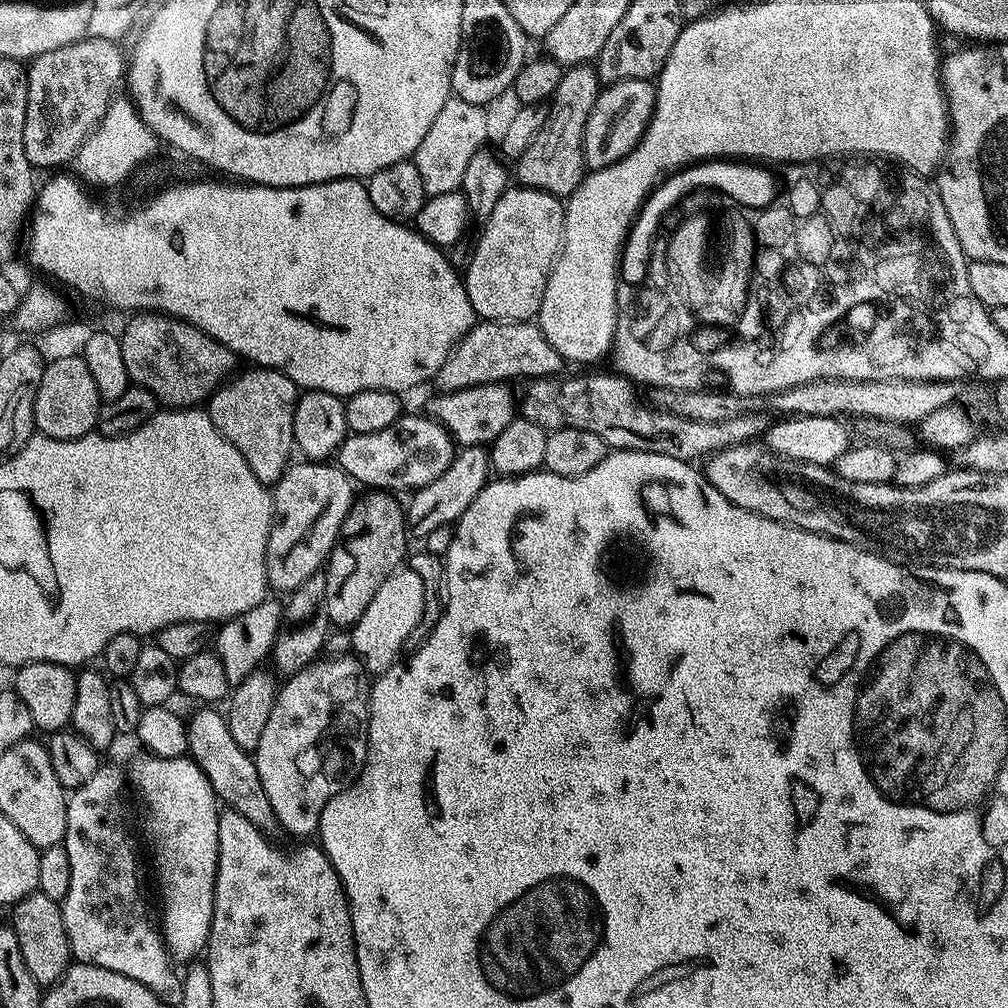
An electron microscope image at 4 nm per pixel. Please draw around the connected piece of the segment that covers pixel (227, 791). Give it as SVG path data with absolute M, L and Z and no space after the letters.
M200 706L197 709L197 712L192 717L189 715L186 720L187 755L199 766L202 774L206 774L216 799L221 805L242 814L242 818L249 820L255 828L275 829L277 823L274 806L270 806L270 798L266 798L266 790L262 790L262 778L258 778L255 759L246 750L242 750L238 742L234 742L234 734L230 734L228 721L223 711L212 706Z

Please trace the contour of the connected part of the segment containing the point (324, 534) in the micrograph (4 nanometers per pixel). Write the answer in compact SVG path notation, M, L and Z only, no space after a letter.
M310 459L300 462L304 464L296 463L289 463L284 477L271 489L272 529L266 542L266 574L269 589L276 591L277 588L283 594L290 594L298 586L302 586L306 578L317 575L327 565L328 556L340 539L340 528L354 503L354 482L335 463Z

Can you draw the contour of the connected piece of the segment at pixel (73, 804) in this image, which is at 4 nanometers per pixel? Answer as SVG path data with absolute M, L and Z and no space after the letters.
M104 762L94 774L90 774L81 788L75 789L68 796L63 845L70 858L70 890L66 890L66 898L62 902L66 938L70 942L73 961L126 974L126 978L142 982L142 986L159 996L165 1005L176 1006L180 1003L181 977L172 969L174 961L168 955L168 945L164 943L157 921L154 916L152 920L147 906L140 901L140 880L136 877L136 844L124 825L124 812L120 809L124 784L126 788L125 769Z

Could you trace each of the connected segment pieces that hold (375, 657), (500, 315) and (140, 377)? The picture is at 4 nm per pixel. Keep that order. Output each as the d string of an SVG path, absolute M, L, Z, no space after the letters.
M399 568L382 582L359 622L350 630L353 655L369 675L377 676L401 657L406 638L421 621L425 609L425 587L422 578L409 568Z
M509 186L502 198L498 198L498 206L494 206L490 218L479 229L476 248L474 244L462 272L470 306L481 321L528 322L539 317L548 279L564 243L564 209L561 197L537 188Z
M136 314L119 333L122 362L126 362L129 381L150 390L161 405L169 408L194 408L237 371L238 357L226 346L210 338L194 325L174 316Z

